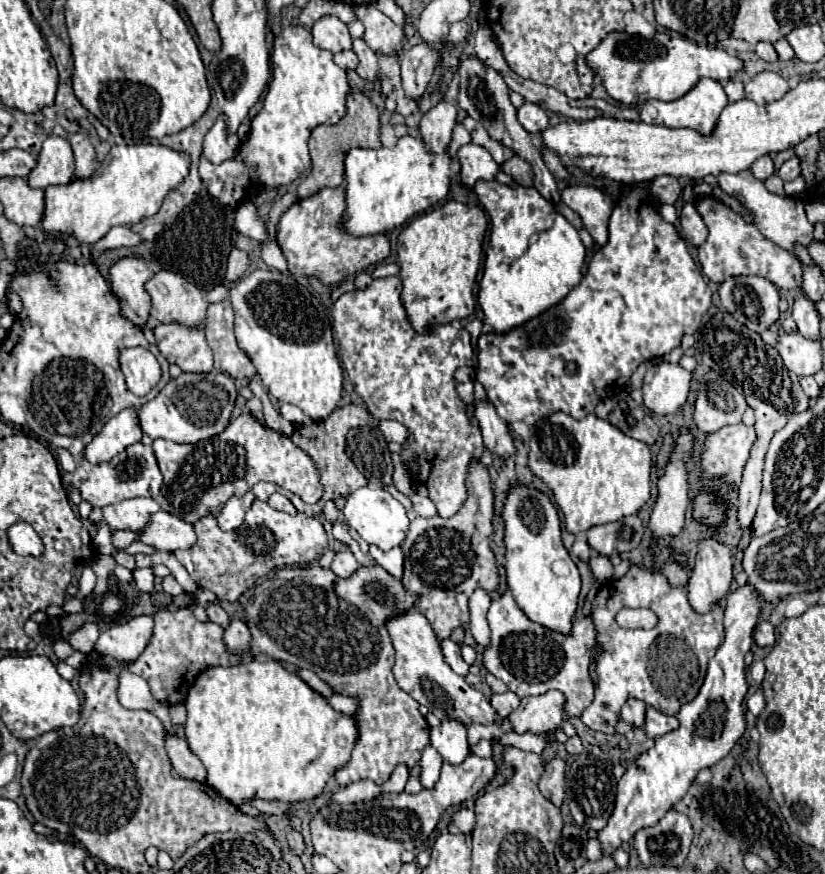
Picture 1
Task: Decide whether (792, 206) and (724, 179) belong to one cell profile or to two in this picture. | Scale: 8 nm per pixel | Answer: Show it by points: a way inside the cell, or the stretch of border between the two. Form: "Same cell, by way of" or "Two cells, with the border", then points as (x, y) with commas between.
Same cell, by way of (747, 188)

